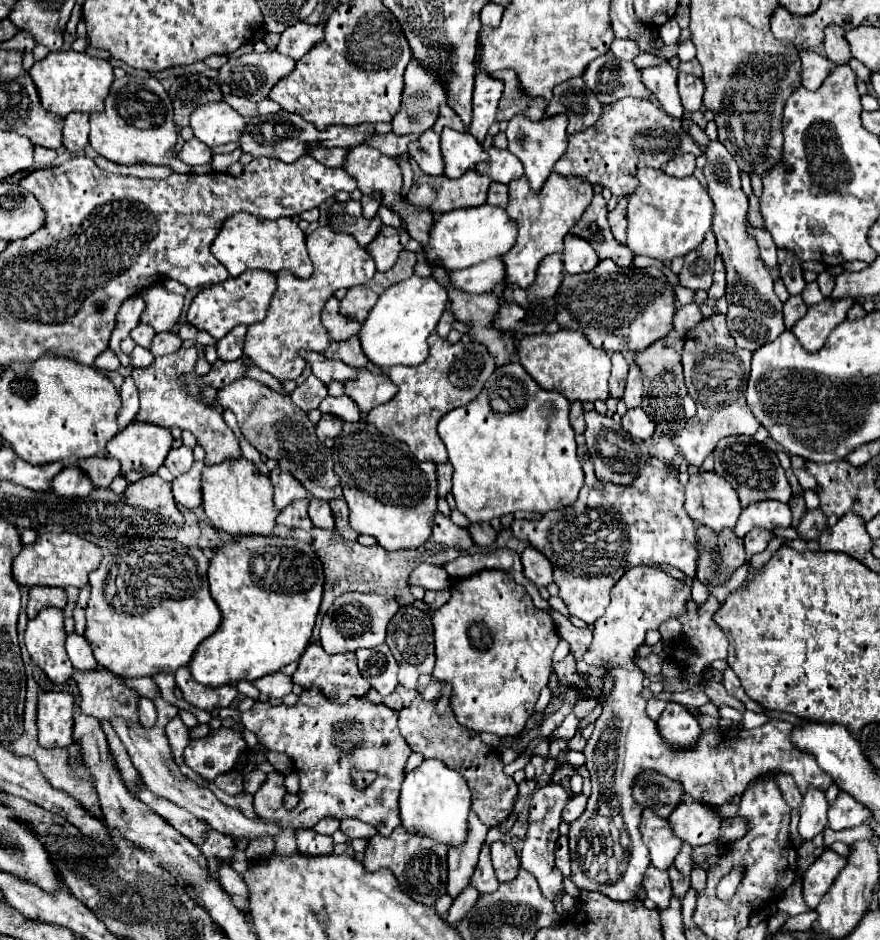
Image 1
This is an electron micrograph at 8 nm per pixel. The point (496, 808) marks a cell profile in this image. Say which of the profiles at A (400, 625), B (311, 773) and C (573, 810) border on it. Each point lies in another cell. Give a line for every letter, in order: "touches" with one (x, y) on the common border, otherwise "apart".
A: touches (426, 699)
B: touches (401, 734)
C: apart

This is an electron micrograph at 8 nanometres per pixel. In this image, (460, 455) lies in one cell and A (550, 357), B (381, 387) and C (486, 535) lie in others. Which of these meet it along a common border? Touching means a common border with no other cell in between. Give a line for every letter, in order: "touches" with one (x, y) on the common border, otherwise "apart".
A: touches (539, 384)
B: apart
C: touches (480, 523)

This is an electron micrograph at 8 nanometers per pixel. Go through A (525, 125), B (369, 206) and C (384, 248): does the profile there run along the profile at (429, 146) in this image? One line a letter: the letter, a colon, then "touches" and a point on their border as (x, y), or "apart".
A: apart
B: apart
C: apart

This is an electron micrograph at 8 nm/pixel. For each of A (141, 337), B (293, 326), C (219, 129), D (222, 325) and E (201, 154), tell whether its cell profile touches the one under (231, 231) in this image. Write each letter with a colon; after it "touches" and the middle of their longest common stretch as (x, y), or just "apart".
A: apart
B: touches (309, 259)
C: apart
D: touches (253, 268)
E: apart

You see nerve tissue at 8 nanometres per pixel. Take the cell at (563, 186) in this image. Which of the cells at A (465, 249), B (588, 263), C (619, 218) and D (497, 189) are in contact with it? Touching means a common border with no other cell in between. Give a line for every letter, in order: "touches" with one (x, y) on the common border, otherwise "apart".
A: touches (516, 230)
B: touches (563, 244)
C: apart
D: touches (508, 195)

